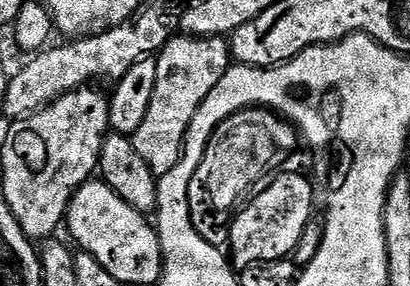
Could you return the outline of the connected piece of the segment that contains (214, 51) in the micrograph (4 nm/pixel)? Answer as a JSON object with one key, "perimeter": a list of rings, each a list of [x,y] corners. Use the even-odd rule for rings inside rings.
{"perimeter":[[[176,35],[165,43],[165,47],[155,57],[157,63],[157,87],[153,87],[153,99],[149,102],[149,112],[145,115],[141,127],[130,136],[137,155],[149,163],[156,178],[162,179],[166,173],[173,171],[183,154],[185,135],[197,107],[205,103],[209,91],[221,83],[221,79],[231,68],[233,58],[226,36],[189,37]]]}

